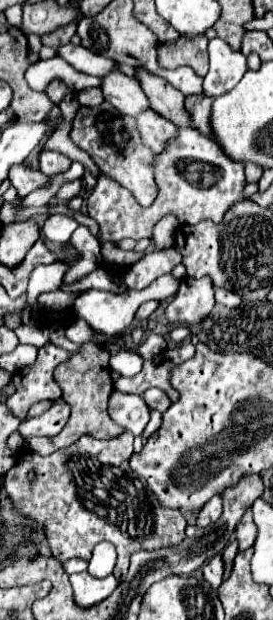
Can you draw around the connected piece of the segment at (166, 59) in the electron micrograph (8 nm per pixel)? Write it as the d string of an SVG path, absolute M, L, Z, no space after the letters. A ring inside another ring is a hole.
M181 36L175 44L161 44L159 64L169 70L175 70L179 66L189 66L199 76L205 76L209 68L207 44L209 44L207 36L199 36L199 40L183 40Z

